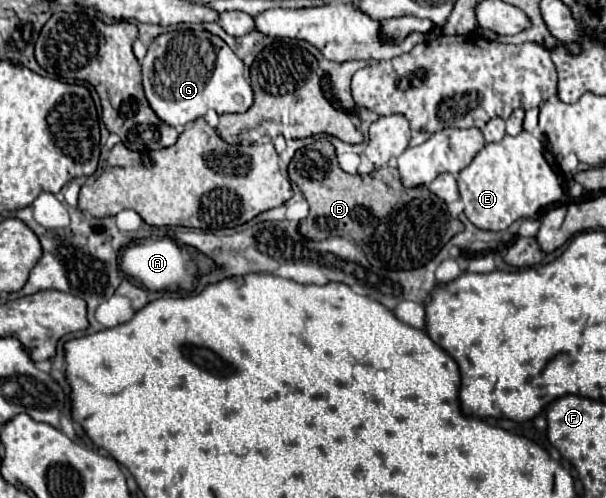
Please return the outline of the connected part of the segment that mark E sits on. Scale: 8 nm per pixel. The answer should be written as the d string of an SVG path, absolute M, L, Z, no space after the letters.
M522 131L516 137L506 135L498 143L488 143L458 175L460 199L468 221L478 229L504 231L516 219L538 217L542 209L562 203L564 189L542 151L542 141L528 131Z

